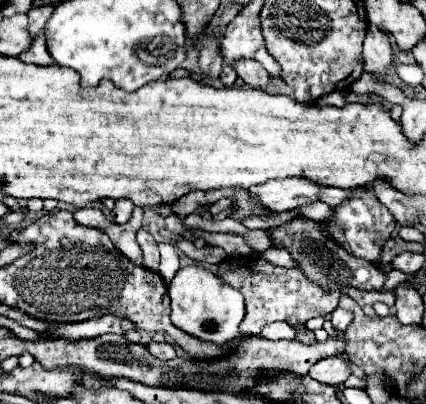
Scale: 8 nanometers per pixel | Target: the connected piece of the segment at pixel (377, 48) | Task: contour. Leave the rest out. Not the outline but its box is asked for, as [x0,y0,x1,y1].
[363,24,393,74]

